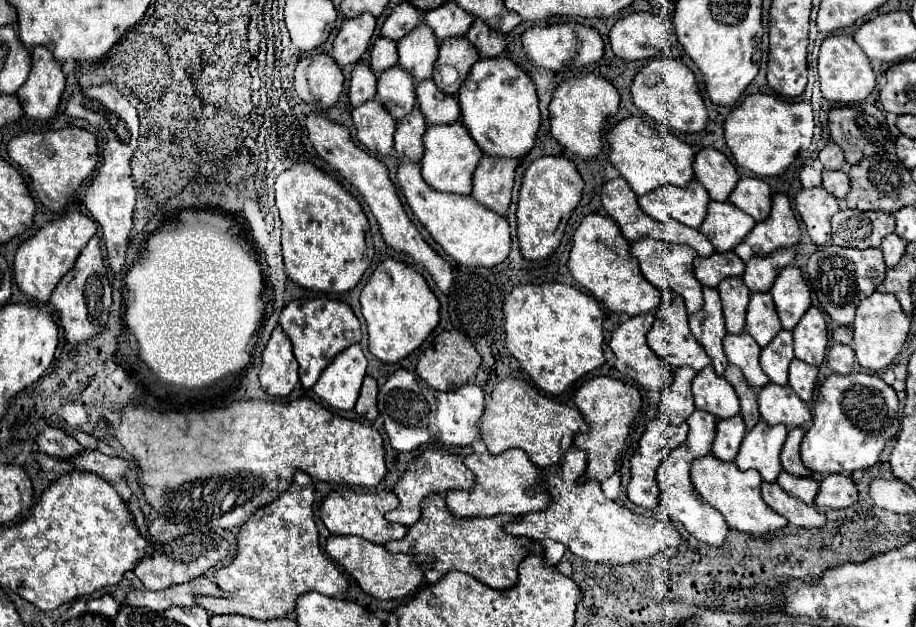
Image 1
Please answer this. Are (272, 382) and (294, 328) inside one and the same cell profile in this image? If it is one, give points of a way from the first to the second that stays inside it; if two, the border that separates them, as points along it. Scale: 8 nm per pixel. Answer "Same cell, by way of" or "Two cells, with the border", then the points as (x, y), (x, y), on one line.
Two cells, with the border (279, 325), (281, 325), (281, 328), (291, 341), (292, 349), (298, 362), (299, 385)

